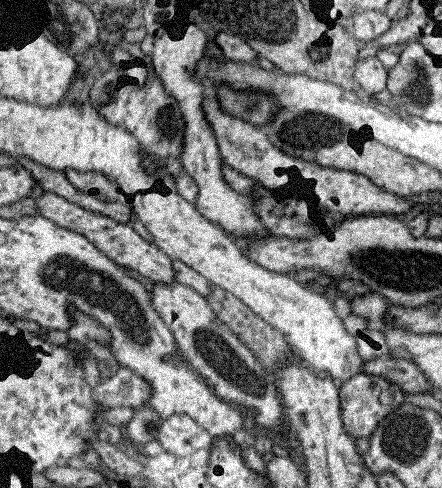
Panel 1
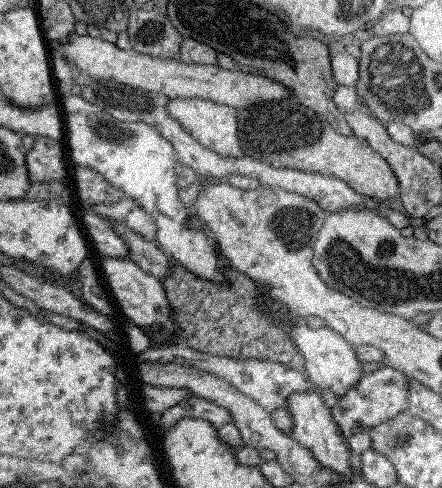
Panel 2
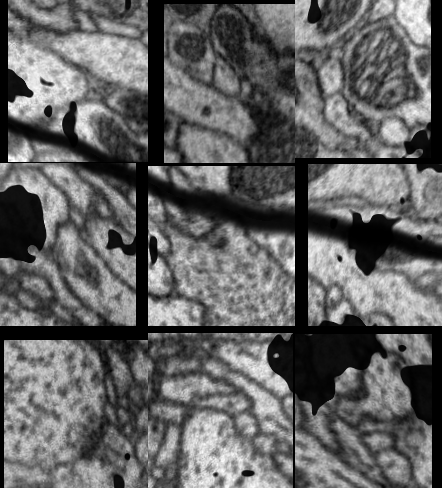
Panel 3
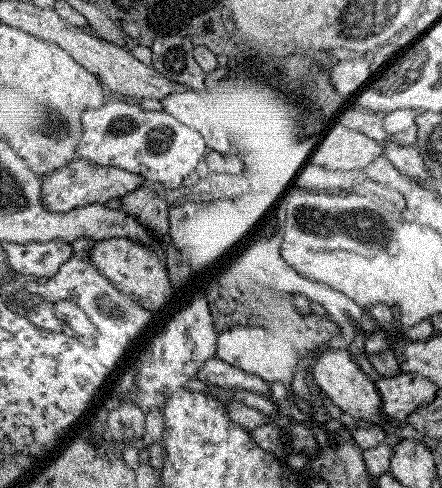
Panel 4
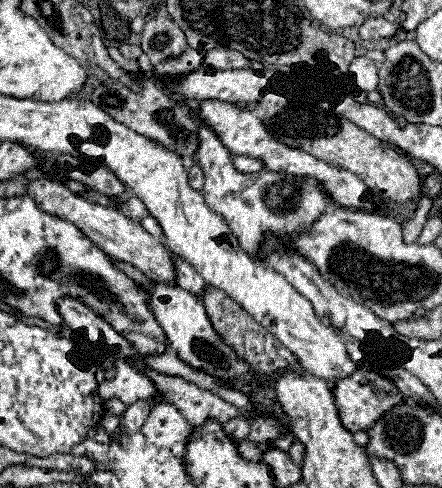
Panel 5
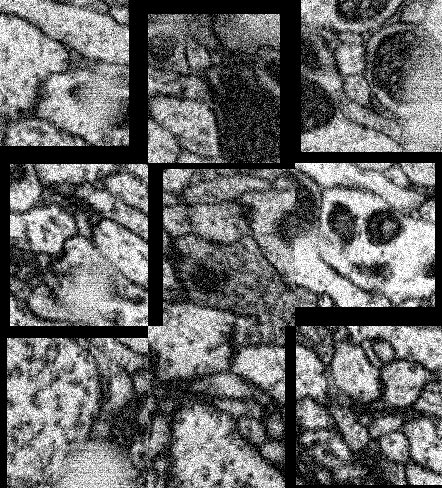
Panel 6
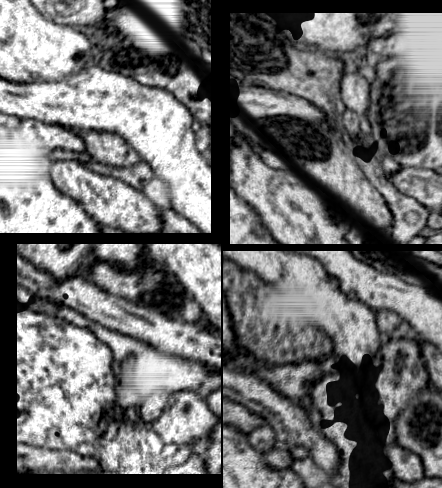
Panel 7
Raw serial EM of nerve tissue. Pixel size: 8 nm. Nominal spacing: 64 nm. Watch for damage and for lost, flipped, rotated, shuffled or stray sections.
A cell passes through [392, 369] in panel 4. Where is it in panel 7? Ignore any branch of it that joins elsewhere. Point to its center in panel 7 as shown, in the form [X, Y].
[386, 321]

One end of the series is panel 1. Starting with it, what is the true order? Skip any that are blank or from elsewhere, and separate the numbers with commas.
1, 5, 7, 2, 3, 6, 4

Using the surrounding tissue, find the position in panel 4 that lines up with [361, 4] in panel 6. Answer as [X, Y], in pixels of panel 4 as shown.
[369, 19]

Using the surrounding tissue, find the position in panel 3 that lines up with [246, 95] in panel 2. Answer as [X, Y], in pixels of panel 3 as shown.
[269, 134]

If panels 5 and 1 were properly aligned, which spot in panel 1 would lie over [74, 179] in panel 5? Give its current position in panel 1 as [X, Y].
[82, 197]

